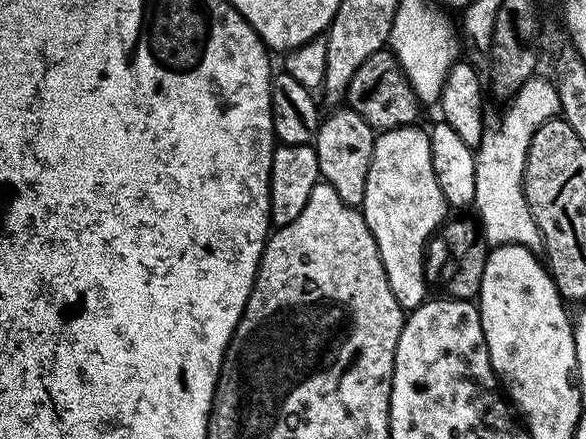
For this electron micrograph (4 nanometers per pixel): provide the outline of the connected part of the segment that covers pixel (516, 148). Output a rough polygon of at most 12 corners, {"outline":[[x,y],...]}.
{"outline":[[534,75],[475,150],[473,204],[490,245],[537,254],[525,201],[527,150],[560,113]]}

